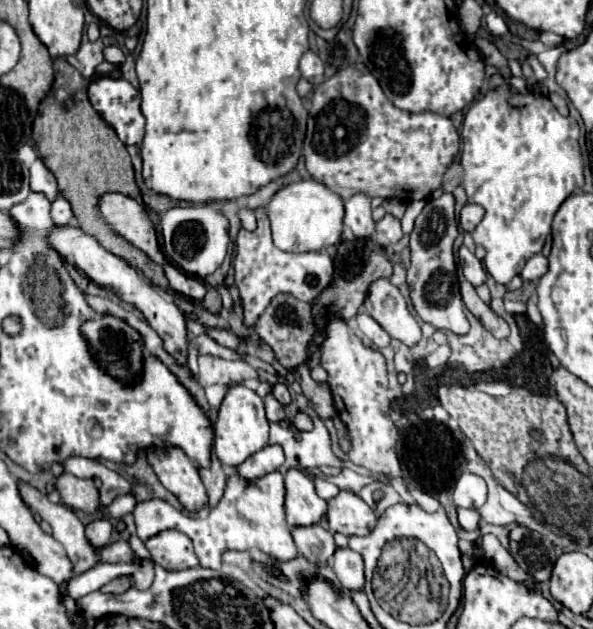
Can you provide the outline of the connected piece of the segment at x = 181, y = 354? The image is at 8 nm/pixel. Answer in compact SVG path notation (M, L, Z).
M54 225L52 231L48 233L48 245L54 251L58 251L70 265L76 265L80 271L84 271L94 283L98 283L100 287L110 287L126 303L132 303L134 307L138 307L142 311L144 319L150 323L150 327L162 337L164 349L176 359L176 363L178 365L188 365L186 319L184 319L182 311L176 307L176 303L170 297L156 293L134 267L130 267L124 259L120 259L120 257L112 255L110 251L106 251L92 235L84 233L80 227L72 227L72 225L56 227Z

